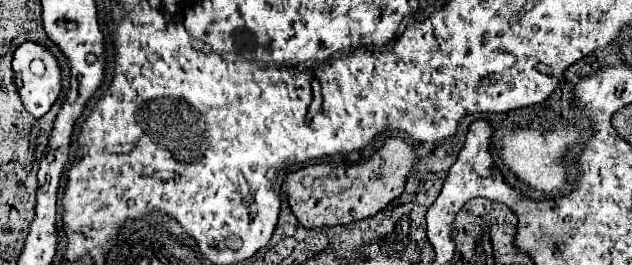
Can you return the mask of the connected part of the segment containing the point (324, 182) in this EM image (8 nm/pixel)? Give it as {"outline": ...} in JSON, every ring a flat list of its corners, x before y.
{"outline":[[387,137,377,153,365,163,355,165,307,165,285,177,285,191,289,195,289,205,299,223,307,229,323,225,347,225,351,221,367,219,381,209,385,209,393,199,405,191,407,175,417,163,415,151,399,137]]}

